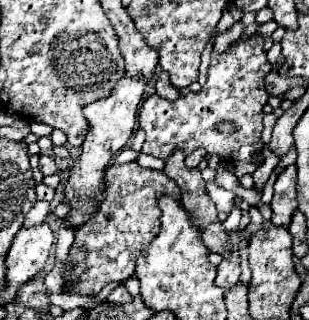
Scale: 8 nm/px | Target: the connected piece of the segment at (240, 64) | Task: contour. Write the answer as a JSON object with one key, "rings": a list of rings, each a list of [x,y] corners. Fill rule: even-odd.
{"rings":[[[251,35],[247,43],[239,43],[235,49],[225,51],[211,61],[209,79],[199,93],[187,93],[175,101],[167,101],[159,95],[149,95],[137,117],[139,128],[146,132],[141,152],[165,159],[177,147],[185,155],[189,155],[197,147],[203,147],[209,155],[219,155],[221,159],[251,161],[251,155],[263,149],[259,135],[263,129],[263,105],[269,99],[263,79],[269,71],[271,65],[263,51],[263,39]],[[183,105],[187,105],[187,121],[185,115],[181,115],[183,111],[179,111],[183,109]],[[221,119],[231,121],[231,133],[219,131]]]}

